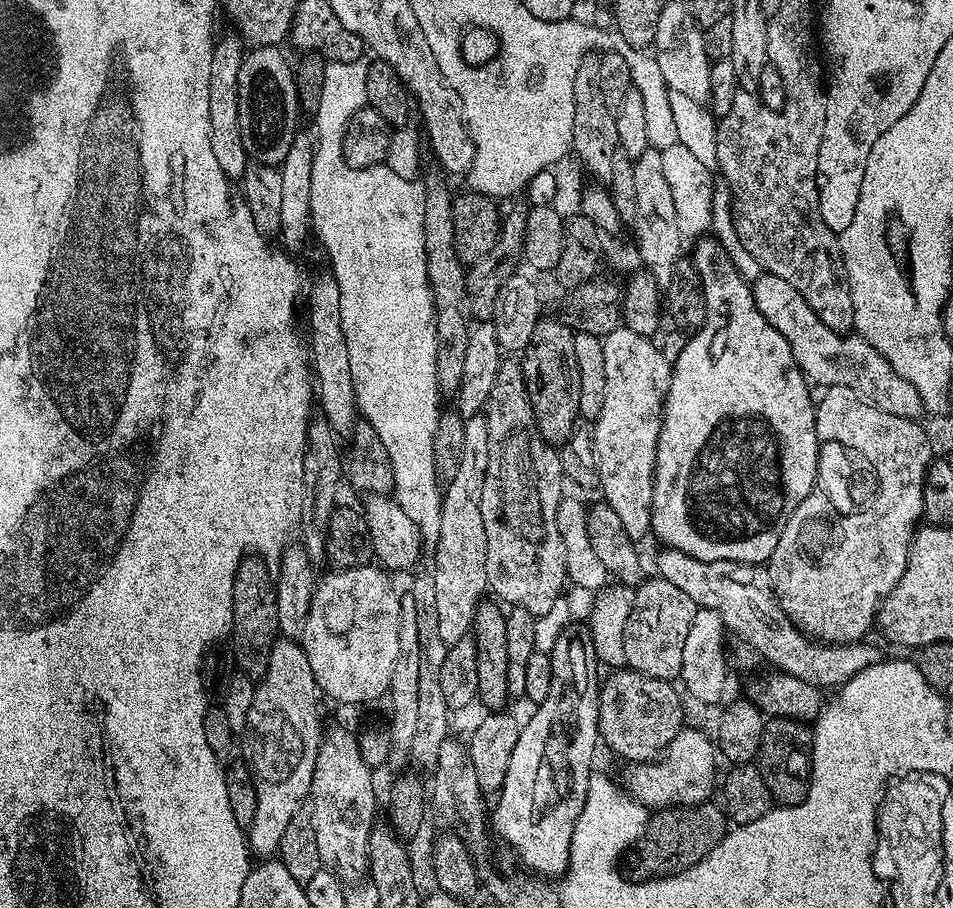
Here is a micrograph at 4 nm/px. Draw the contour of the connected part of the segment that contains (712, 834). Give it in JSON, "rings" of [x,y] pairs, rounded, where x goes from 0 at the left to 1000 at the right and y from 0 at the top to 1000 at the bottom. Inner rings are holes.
{"rings":[[[754,884],[725,885],[710,890],[694,890],[683,900],[682,915],[679,917],[680,939],[672,947],[675,964],[680,967],[706,965],[741,945],[753,927],[766,915],[763,894]]]}

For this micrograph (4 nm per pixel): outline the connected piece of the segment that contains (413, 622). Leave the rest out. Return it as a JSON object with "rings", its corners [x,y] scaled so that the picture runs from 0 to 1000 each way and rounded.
{"rings":[[[428,648],[428,651],[424,650],[420,652],[419,722],[417,729],[414,729],[410,756],[407,761],[407,770],[409,769],[411,775],[411,789],[409,791],[409,797],[407,797],[410,824],[408,826],[406,843],[416,846],[414,848],[423,847],[431,836],[432,816],[438,798],[438,779],[440,779],[441,720],[438,659],[435,651]]]}

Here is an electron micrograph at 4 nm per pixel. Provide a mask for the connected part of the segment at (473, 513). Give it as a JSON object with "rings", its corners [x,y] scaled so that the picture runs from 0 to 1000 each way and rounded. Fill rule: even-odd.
{"rings":[[[511,457],[488,461],[485,510],[481,522],[469,530],[464,542],[464,570],[460,575],[460,597],[455,600],[458,622],[451,631],[453,663],[458,671],[460,699],[469,711],[481,708],[495,695],[497,676],[513,651],[510,632],[510,575],[506,575],[506,531],[510,531],[510,509],[514,509]]]}

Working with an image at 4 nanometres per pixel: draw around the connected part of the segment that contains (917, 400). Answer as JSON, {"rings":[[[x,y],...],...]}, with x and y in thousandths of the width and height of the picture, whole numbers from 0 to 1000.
{"rings":[[[802,300],[788,309],[788,315],[789,327],[800,350],[804,350],[804,355],[808,355],[825,377],[829,377],[835,401],[853,424],[860,423],[865,427],[888,425],[913,447],[921,447],[921,452],[930,452],[930,456],[942,456],[942,460],[964,464],[965,457],[971,457],[972,450],[963,430],[940,411],[938,403],[934,403],[934,399],[913,381],[913,377],[897,368],[871,363],[871,359],[850,341],[842,324],[825,311],[825,306]]]}

